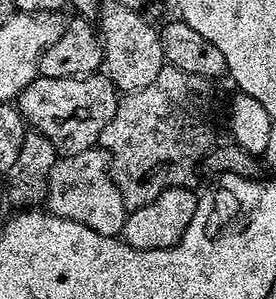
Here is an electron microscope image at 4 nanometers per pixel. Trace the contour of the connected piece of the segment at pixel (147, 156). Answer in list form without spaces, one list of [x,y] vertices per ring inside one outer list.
[[[166,63],[155,75],[155,84],[143,87],[143,91],[124,94],[118,100],[111,123],[103,127],[100,148],[111,154],[111,172],[119,195],[123,195],[126,210],[132,211],[151,203],[163,192],[176,185],[192,186],[197,177],[197,169],[202,168],[209,150],[214,148],[213,125],[209,122],[209,85],[210,78],[191,75],[179,71],[179,67]]]

